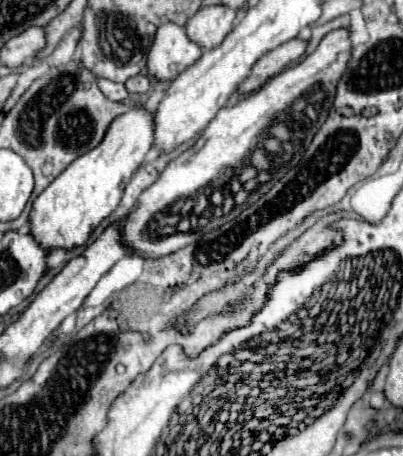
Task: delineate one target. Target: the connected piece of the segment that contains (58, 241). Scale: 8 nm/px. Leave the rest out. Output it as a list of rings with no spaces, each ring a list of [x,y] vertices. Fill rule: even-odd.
[[[136,105],[112,121],[104,141],[96,149],[72,161],[34,201],[30,213],[30,233],[44,249],[72,249],[84,245],[90,233],[106,219],[120,203],[130,177],[142,165],[146,153],[154,145],[154,113]]]

